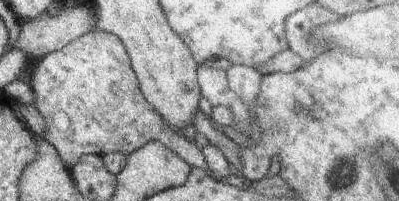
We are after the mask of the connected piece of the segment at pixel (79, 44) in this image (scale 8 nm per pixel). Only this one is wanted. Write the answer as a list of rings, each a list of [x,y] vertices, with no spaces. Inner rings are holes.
[[[93,30],[84,34],[59,50],[46,54],[37,61],[30,80],[34,92],[34,104],[44,118],[47,128],[43,138],[50,142],[59,153],[64,165],[68,168],[79,162],[83,155],[99,155],[119,153],[127,156],[142,147],[146,142],[159,141],[191,167],[203,169],[212,177],[205,162],[203,153],[194,141],[172,129],[160,117],[160,114],[147,102],[139,88],[139,81],[125,45],[113,33]]]

